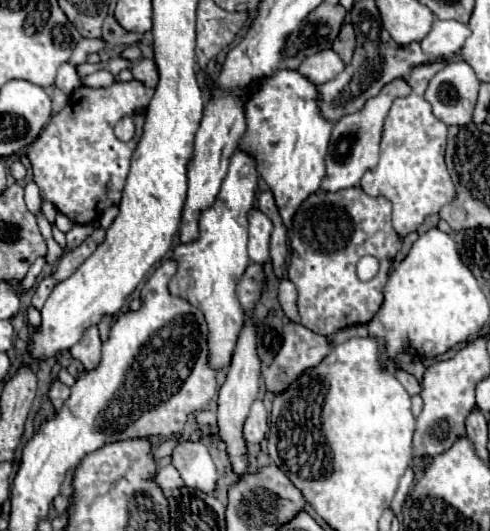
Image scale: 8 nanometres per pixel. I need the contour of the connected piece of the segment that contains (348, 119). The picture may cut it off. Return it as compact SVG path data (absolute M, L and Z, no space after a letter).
M397 77L391 83L387 83L379 95L367 99L367 103L363 105L363 109L343 115L331 133L331 141L329 141L329 149L327 149L327 157L325 157L325 165L327 165L327 175L321 181L321 189L323 191L341 191L341 189L349 189L349 187L357 187L363 173L367 169L373 169L379 161L379 143L381 143L381 133L383 133L383 123L385 117L391 109L391 103L397 97L407 97L411 93L411 87L407 83L405 77Z

